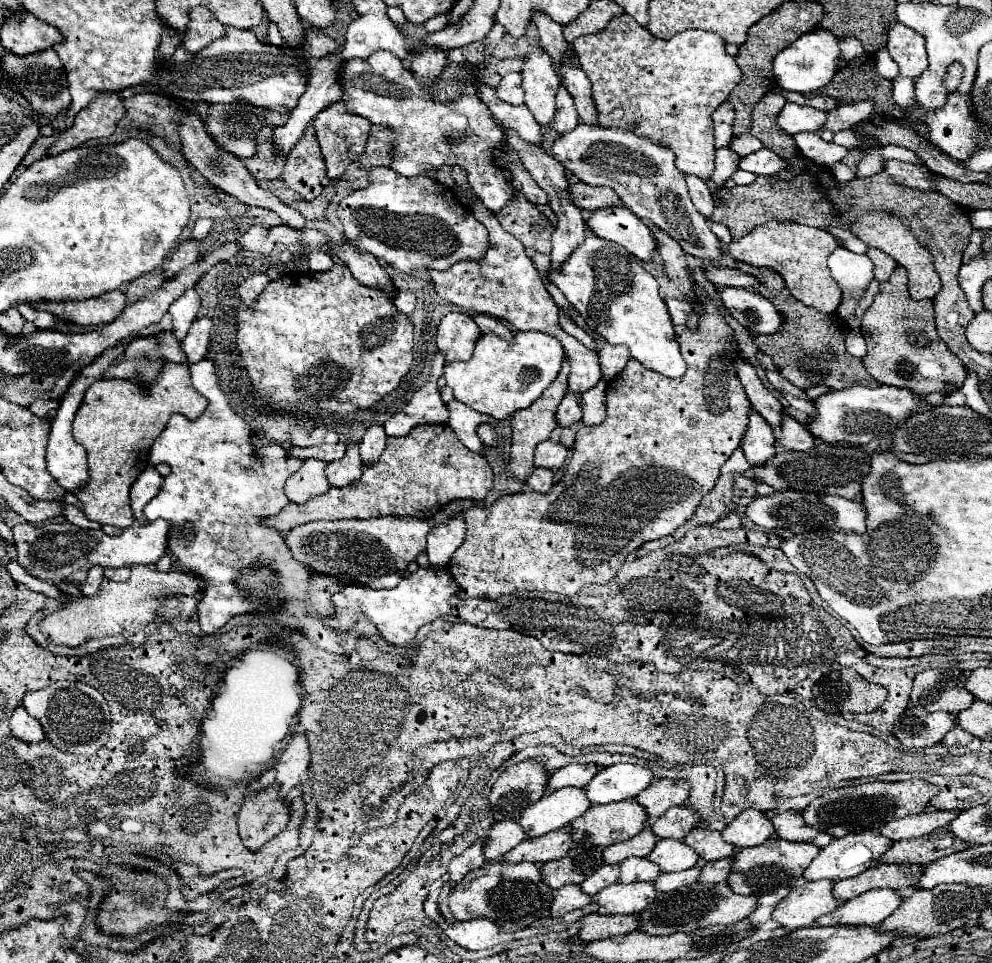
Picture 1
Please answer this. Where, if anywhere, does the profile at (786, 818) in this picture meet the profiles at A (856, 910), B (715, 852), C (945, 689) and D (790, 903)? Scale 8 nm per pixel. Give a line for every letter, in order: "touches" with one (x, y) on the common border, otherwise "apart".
A: apart
B: apart
C: apart
D: apart

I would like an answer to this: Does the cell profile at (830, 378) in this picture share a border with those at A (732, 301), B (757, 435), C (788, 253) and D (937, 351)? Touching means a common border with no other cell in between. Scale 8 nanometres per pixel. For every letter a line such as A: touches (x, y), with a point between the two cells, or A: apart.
A: touches (775, 309)
B: apart
C: touches (787, 286)
D: touches (869, 373)

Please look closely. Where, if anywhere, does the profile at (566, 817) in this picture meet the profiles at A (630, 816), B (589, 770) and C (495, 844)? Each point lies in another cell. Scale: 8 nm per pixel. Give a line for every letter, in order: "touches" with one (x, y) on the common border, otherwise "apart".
A: touches (581, 814)
B: touches (566, 787)
C: touches (522, 828)

